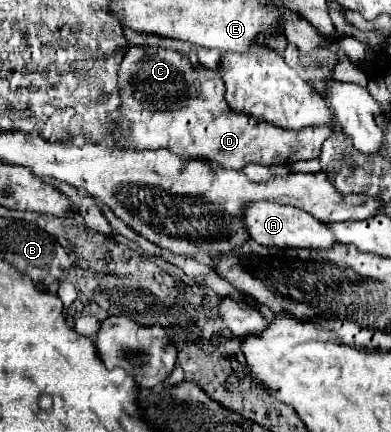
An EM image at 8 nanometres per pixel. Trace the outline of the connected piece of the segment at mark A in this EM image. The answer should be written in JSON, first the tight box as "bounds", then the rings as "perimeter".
{"bounds":[242,202,336,248],"perimeter":[[[252,202],[246,210],[242,210],[244,226],[248,230],[248,236],[262,244],[262,246],[274,246],[274,248],[330,248],[336,240],[332,232],[316,218],[312,218],[308,212],[298,210],[294,206],[284,206],[276,202]]]}

